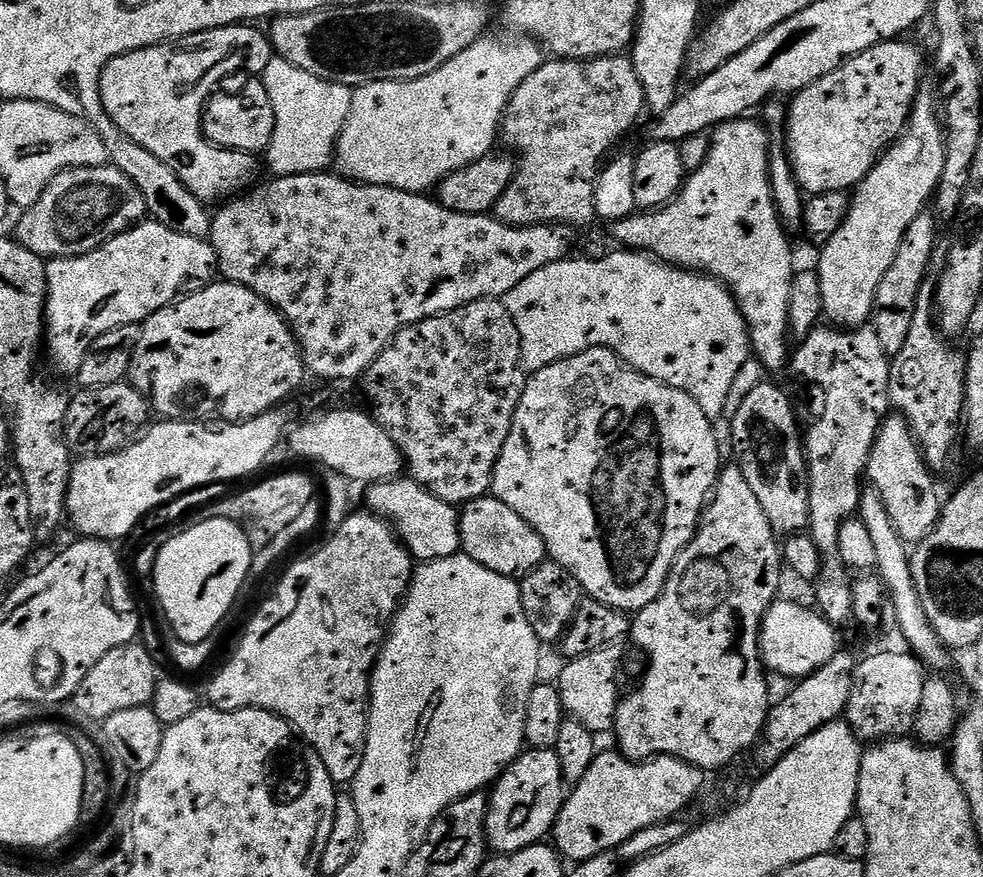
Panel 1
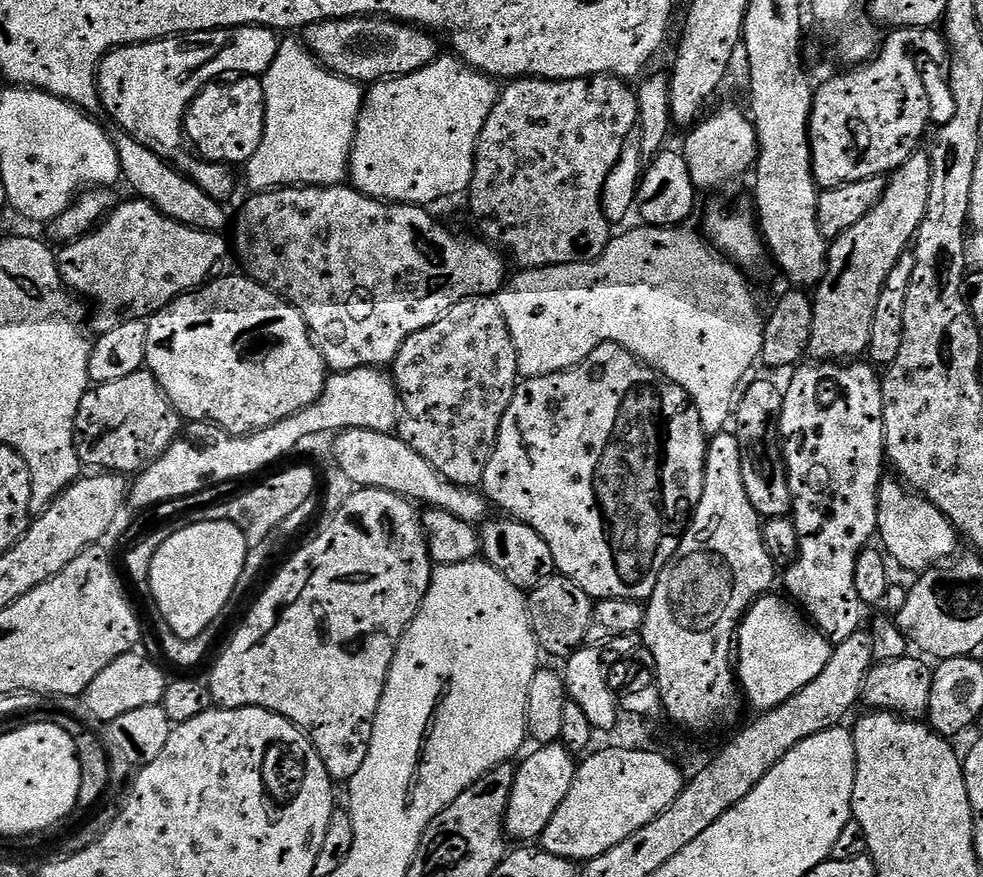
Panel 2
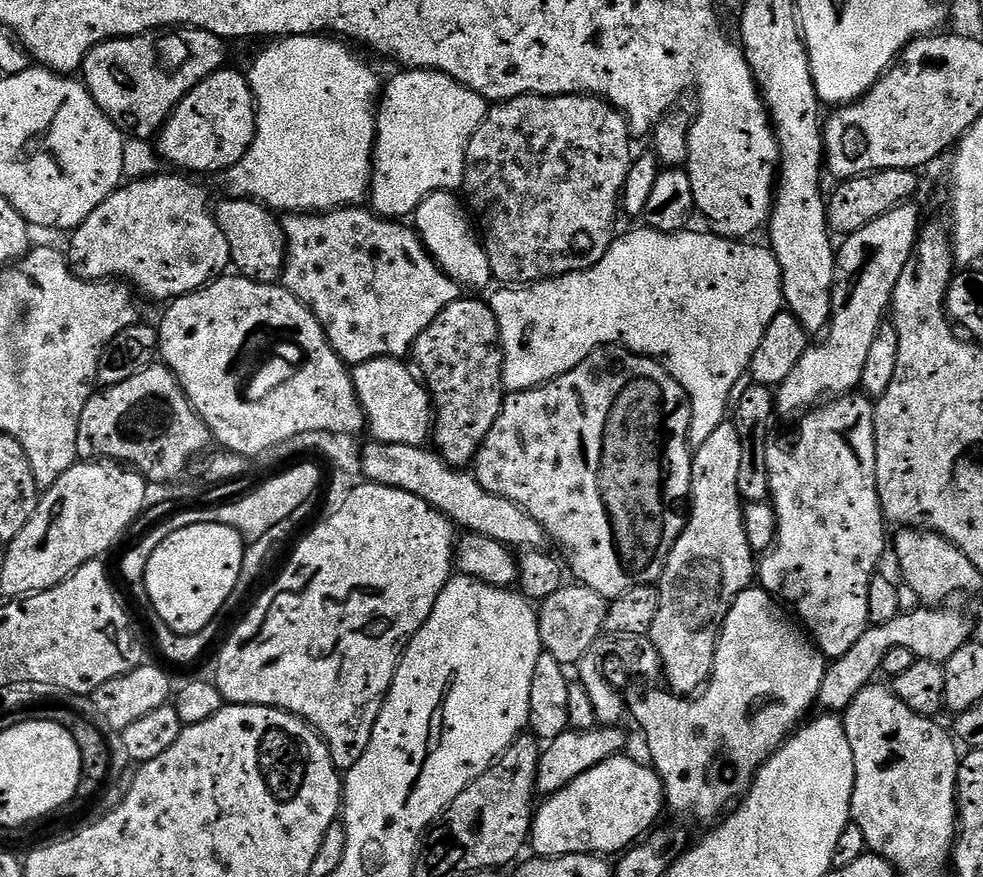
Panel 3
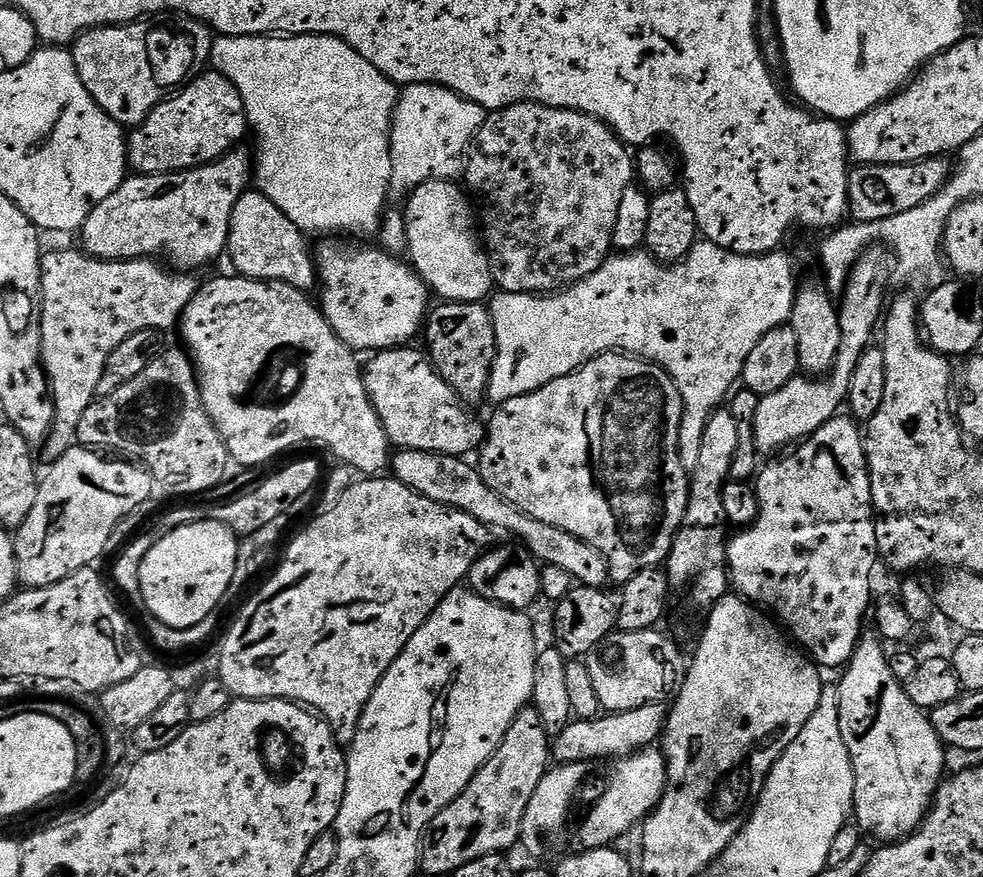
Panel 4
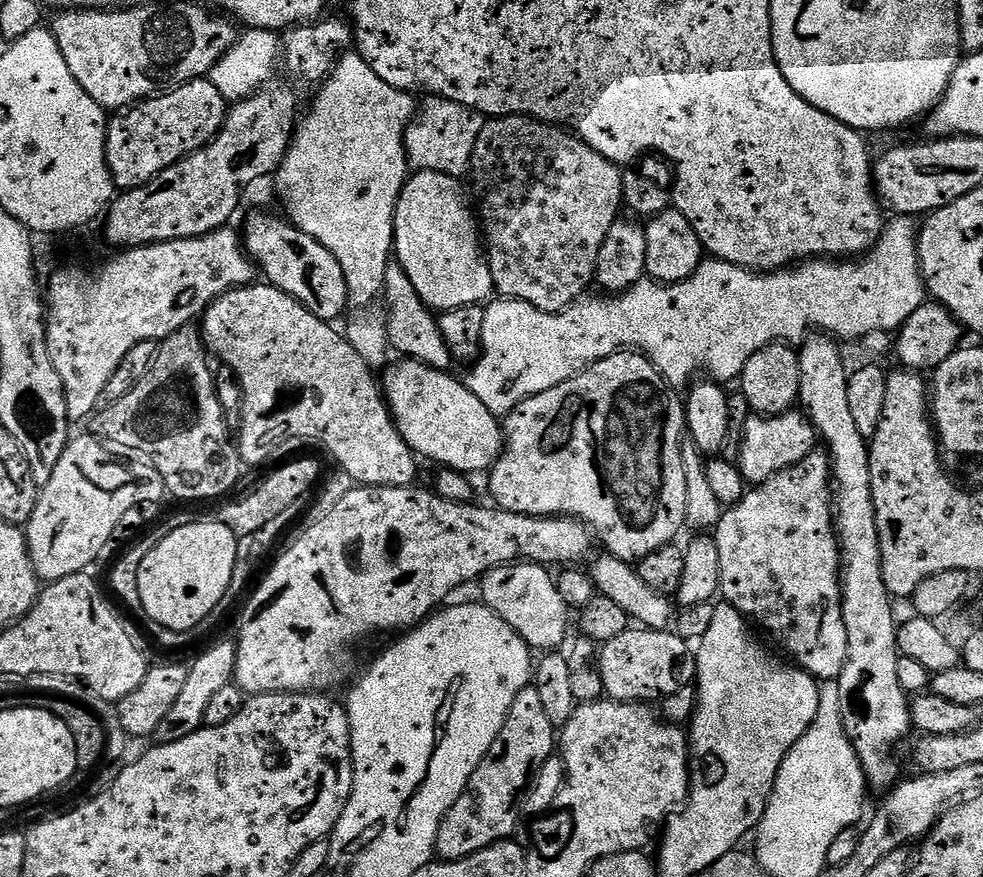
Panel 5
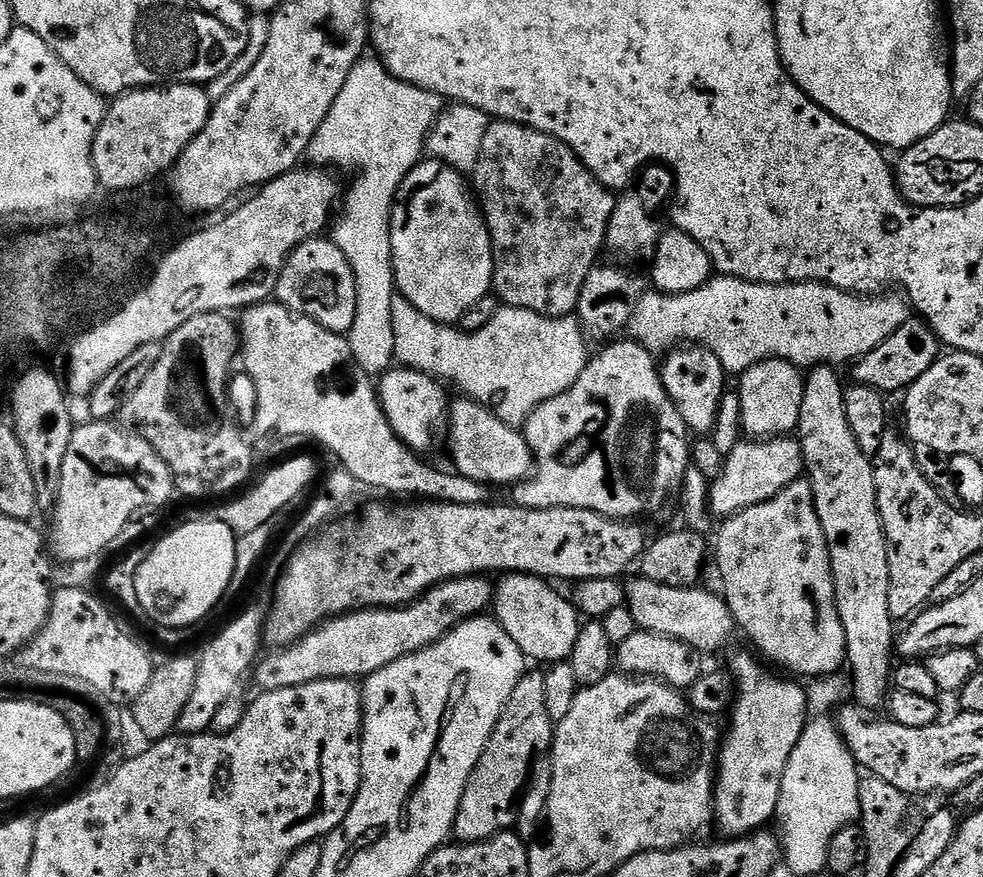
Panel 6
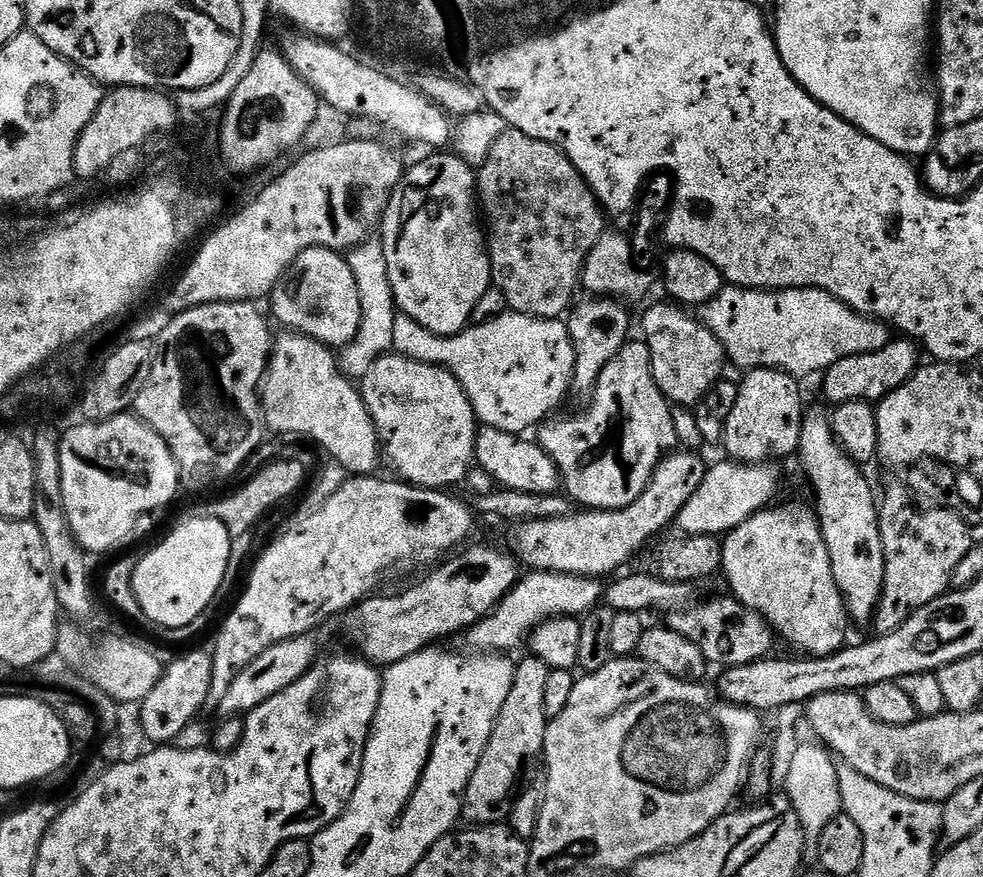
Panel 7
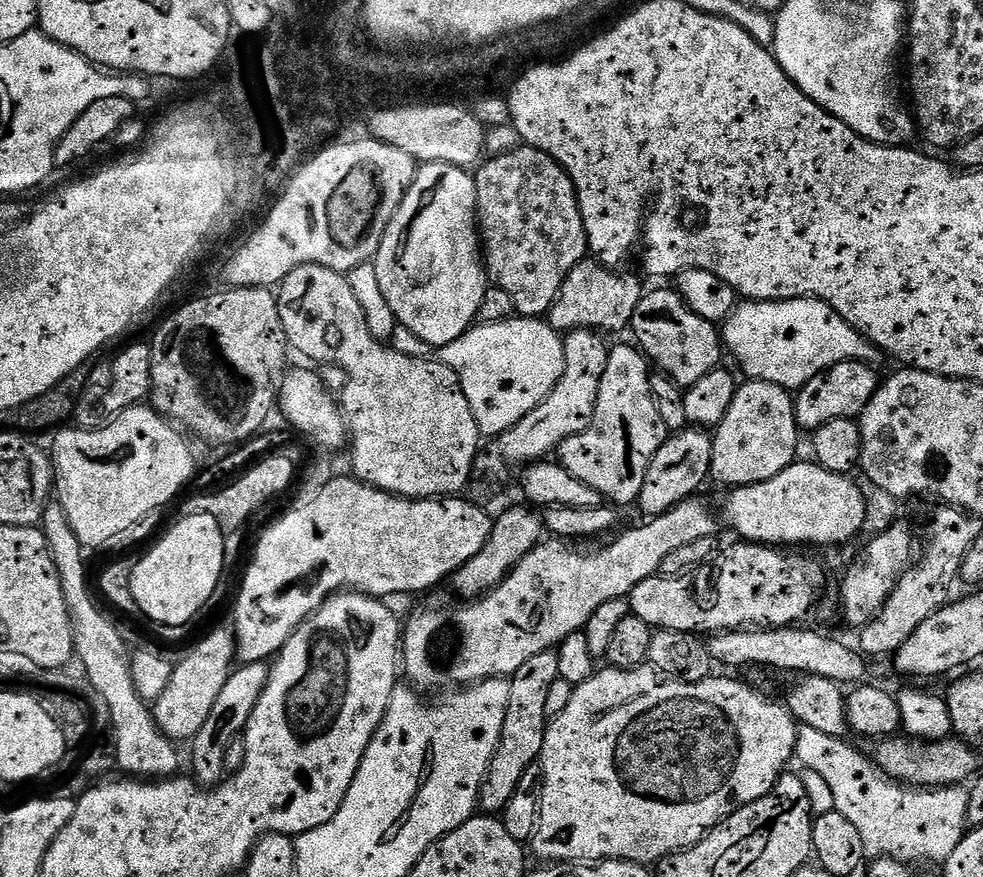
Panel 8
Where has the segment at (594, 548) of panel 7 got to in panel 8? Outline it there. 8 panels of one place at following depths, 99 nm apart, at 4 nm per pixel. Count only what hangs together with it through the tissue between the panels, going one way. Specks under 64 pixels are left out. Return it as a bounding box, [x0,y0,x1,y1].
[638,426,712,518]

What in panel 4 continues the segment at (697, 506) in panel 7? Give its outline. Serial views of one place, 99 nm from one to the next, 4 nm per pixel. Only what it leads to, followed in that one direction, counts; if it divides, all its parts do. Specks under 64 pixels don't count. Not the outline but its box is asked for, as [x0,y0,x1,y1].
[752,246,897,453]

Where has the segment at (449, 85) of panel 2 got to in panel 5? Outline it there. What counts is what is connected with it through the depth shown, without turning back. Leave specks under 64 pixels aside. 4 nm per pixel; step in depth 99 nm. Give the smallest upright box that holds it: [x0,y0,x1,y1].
[404,99,485,177]

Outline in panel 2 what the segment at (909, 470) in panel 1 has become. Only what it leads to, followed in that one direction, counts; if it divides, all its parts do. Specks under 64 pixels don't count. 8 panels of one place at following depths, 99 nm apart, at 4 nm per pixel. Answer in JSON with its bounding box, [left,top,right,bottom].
[876,478,958,574]

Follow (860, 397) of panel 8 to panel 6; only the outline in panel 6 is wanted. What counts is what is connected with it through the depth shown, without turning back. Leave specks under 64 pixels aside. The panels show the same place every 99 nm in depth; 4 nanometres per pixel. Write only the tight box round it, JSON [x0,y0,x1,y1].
[851,318,942,394]

